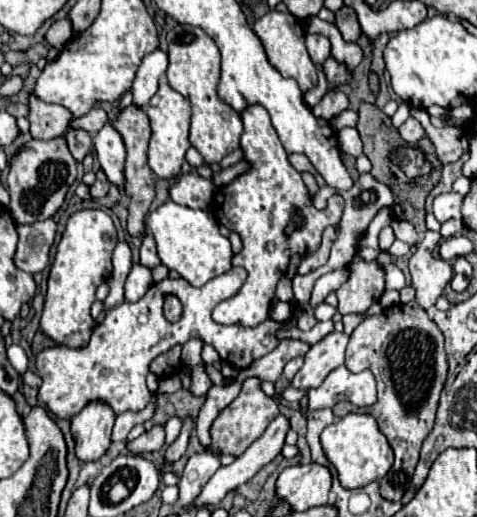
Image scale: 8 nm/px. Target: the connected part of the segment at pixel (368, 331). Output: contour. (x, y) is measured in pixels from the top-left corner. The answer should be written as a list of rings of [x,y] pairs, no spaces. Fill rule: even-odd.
[[[392,305],[384,313],[370,317],[370,323],[360,323],[358,329],[354,329],[346,351],[346,367],[350,371],[370,369],[374,373],[378,381],[378,401],[372,407],[338,403],[334,415],[370,413],[378,421],[380,431],[386,435],[396,455],[392,469],[380,479],[380,495],[388,501],[400,501],[410,487],[422,441],[432,431],[440,391],[446,383],[448,359],[444,337],[428,313],[418,305]]]

